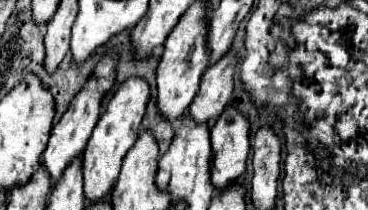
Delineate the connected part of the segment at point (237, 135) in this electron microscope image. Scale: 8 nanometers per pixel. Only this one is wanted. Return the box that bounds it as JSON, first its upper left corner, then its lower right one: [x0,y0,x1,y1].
[211,106,249,190]

